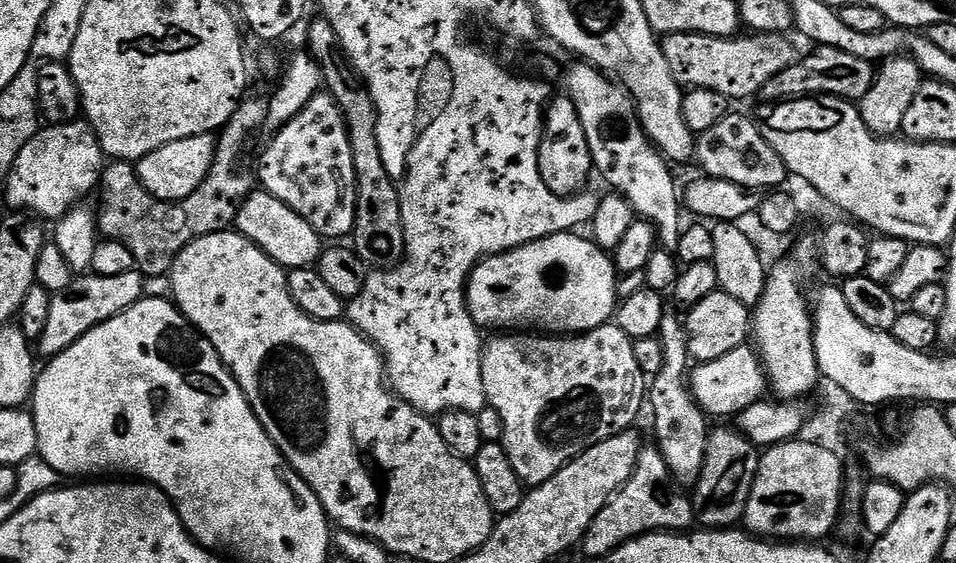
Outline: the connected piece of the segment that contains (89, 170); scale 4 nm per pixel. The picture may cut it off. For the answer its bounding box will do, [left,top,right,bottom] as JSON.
[4,122,105,221]

